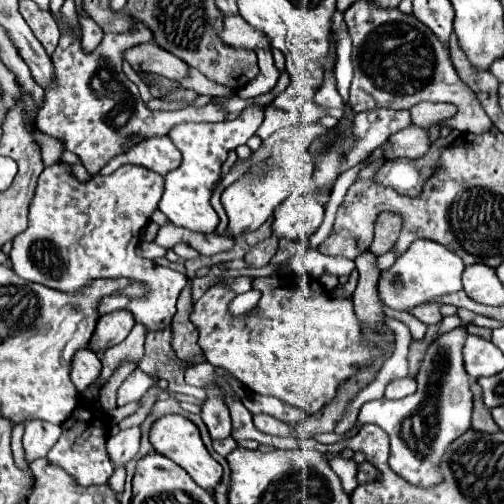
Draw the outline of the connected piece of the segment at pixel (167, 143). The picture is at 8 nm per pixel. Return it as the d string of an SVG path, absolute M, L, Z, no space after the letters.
M152 136L148 140L142 140L138 146L134 146L130 152L116 156L106 168L102 168L102 174L114 172L122 164L140 164L146 166L162 176L178 168L180 154L176 144L170 140L170 136Z

